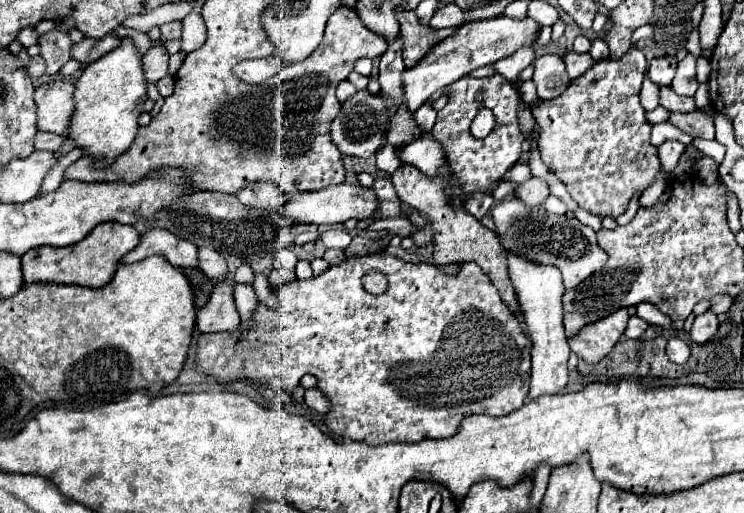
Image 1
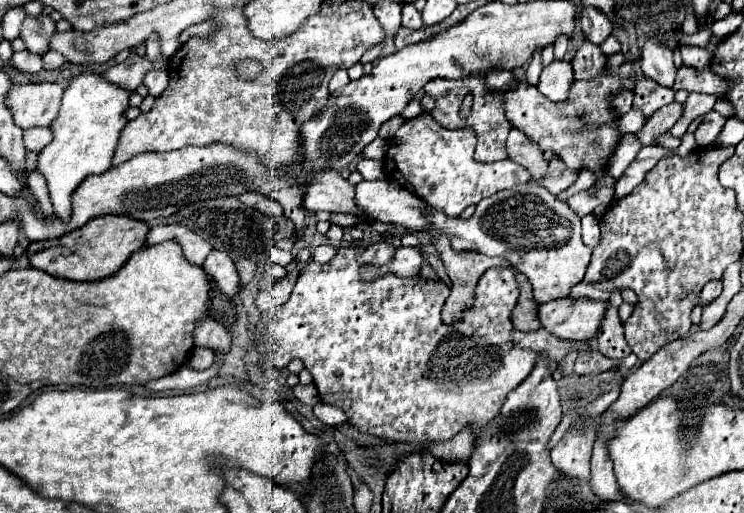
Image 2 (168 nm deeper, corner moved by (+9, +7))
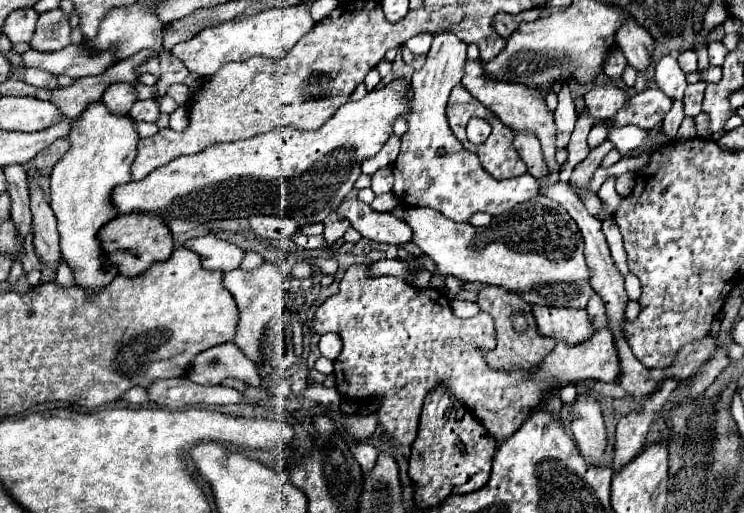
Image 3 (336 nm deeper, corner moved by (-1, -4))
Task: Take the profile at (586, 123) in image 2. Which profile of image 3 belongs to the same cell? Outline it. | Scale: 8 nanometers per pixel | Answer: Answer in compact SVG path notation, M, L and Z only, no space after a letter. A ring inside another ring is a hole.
M466 59L466 67L464 67L464 77L462 77L462 87L474 97L478 99L486 109L490 109L494 115L498 115L498 119L514 129L514 131L532 131L538 135L540 143L542 143L542 155L544 161L548 163L549 172L548 182L555 183L558 180L559 164L555 159L556 155L556 127L554 127L554 117L546 107L544 101L544 93L538 87L528 87L528 85L514 85L508 81L498 81L492 79L484 73L482 69L482 61L480 59Z

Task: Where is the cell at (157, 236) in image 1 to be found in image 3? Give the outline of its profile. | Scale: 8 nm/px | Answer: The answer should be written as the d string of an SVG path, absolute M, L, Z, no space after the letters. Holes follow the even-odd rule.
M212 235L190 239L184 243L184 247L196 251L202 257L202 267L218 269L224 273L238 269L244 259L244 251L240 251L240 247Z

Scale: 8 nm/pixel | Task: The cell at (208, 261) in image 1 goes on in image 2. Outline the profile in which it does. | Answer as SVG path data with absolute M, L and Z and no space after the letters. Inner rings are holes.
M212 250L202 266L206 270L206 274L210 274L218 288L222 290L222 294L226 294L228 298L232 298L236 294L236 290L240 288L240 276L238 270L234 266L234 262L230 260L230 256L226 252L220 250Z

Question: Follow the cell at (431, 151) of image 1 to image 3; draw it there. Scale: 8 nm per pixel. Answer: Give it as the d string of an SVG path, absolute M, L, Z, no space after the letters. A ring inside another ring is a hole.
M438 33L432 41L424 67L414 71L414 95L410 101L410 115L406 117L408 131L400 137L400 155L392 165L392 191L402 203L412 207L432 207L454 221L468 221L468 217L478 211L500 215L536 195L536 179L528 173L500 183L486 175L478 155L466 151L450 131L446 123L446 101L452 87L456 87L464 75L464 63L466 43L462 43L454 33Z

